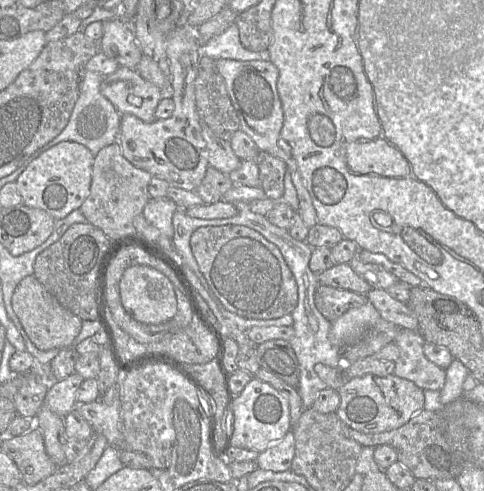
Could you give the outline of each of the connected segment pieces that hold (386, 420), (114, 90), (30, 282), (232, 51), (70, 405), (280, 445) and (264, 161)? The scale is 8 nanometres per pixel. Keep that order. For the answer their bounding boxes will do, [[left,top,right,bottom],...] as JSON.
[[336,374,425,434],[100,66,164,123],[12,275,83,351],[202,23,270,61],[43,372,84,417],[255,430,294,472],[256,151,286,201]]

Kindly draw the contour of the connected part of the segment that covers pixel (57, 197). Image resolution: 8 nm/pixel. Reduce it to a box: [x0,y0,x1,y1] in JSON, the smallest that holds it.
[15,141,94,220]

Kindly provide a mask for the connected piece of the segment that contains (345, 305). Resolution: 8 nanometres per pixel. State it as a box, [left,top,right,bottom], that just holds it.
[314,285,367,323]

